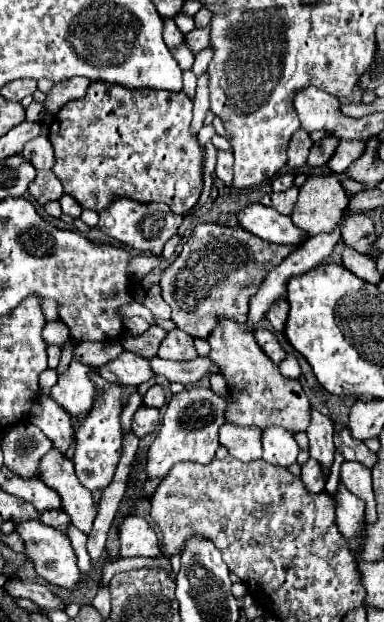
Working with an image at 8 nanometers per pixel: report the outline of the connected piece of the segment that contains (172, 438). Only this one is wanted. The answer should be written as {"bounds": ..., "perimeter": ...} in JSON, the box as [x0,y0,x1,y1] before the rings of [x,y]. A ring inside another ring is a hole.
{"bounds":[142,387,228,479],"perimeter":[[[188,387],[186,391],[174,395],[166,407],[162,427],[148,449],[146,461],[142,463],[142,477],[154,479],[164,477],[172,465],[182,461],[192,463],[208,463],[214,459],[218,449],[218,429],[226,423],[224,413],[228,409],[228,401],[216,395],[208,387]]]}

